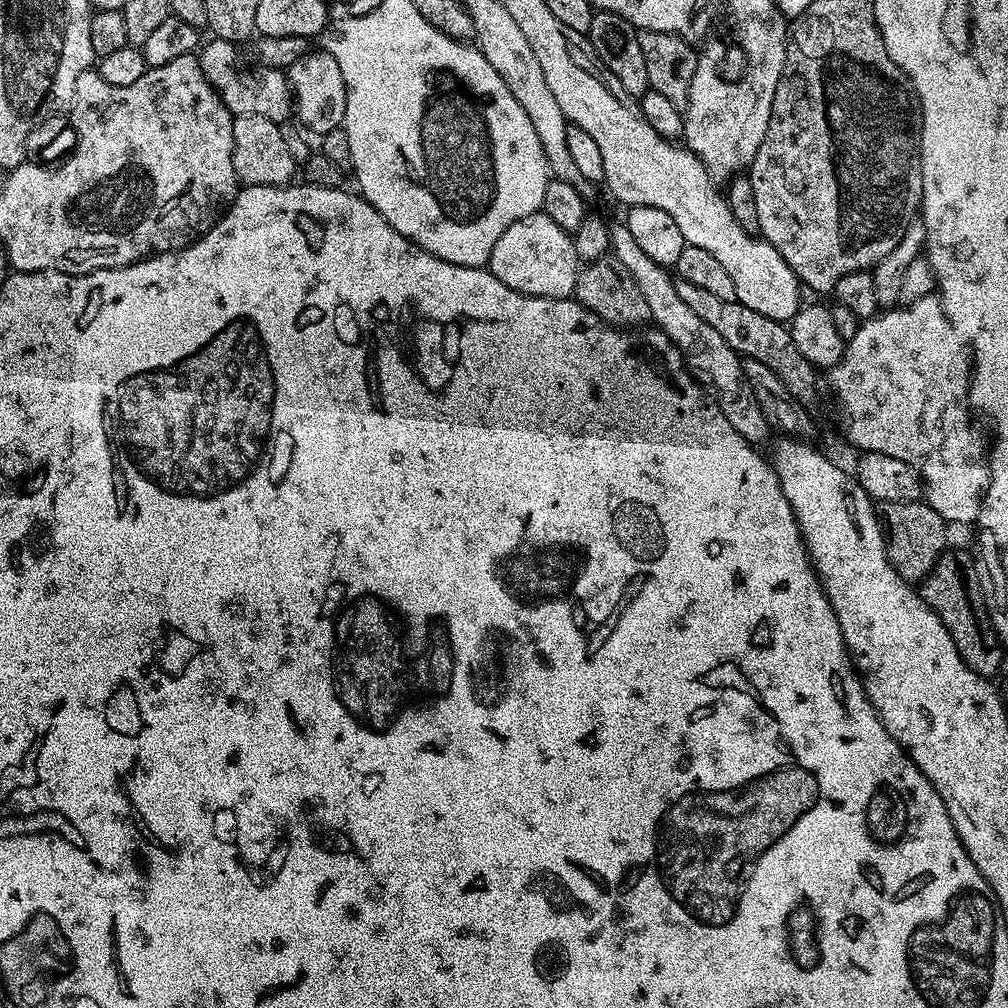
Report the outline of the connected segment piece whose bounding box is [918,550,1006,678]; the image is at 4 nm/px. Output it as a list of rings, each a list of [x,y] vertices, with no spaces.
[[[945,550],[938,558],[934,570],[925,580],[919,581],[918,594],[942,618],[942,626],[950,630],[950,638],[954,638],[954,646],[958,646],[958,654],[962,662],[979,676],[995,677],[1000,663],[1006,656],[1005,649],[1000,647],[1000,638],[992,628],[988,617],[988,608],[984,604],[984,592],[980,588],[980,573],[975,559],[972,560],[964,552]]]

